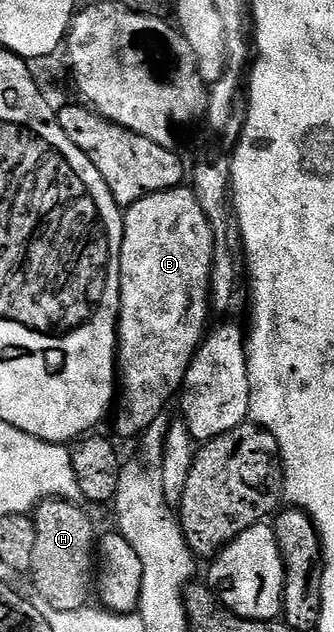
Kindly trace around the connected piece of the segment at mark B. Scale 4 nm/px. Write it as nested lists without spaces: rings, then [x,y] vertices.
[[[180,185],[171,191],[153,193],[131,207],[126,208],[123,217],[123,240],[121,241],[121,301],[119,302],[119,345],[117,348],[117,367],[121,372],[121,394],[117,399],[115,415],[115,431],[125,438],[131,439],[142,436],[159,415],[168,410],[167,402],[174,400],[180,394],[183,378],[195,356],[195,350],[205,338],[208,330],[207,315],[209,316],[208,291],[210,289],[210,267],[214,257],[214,233],[205,217],[194,190],[190,186]]]

